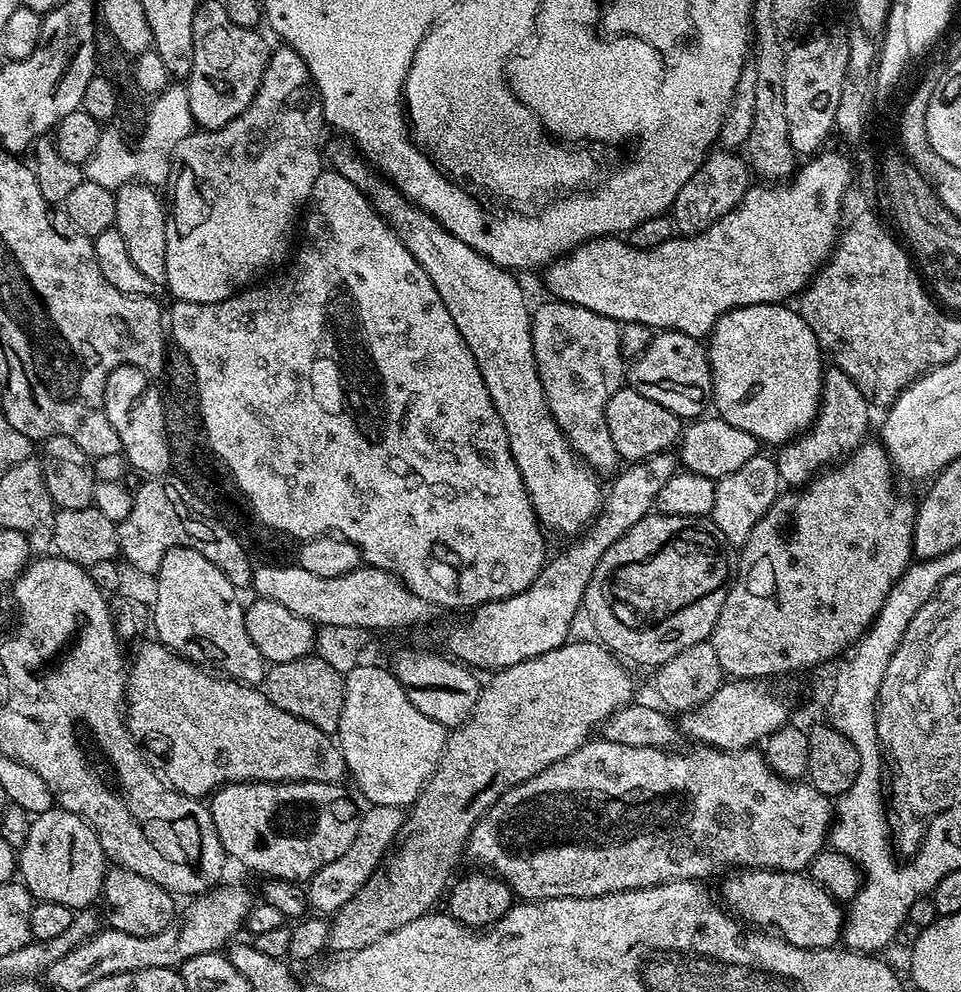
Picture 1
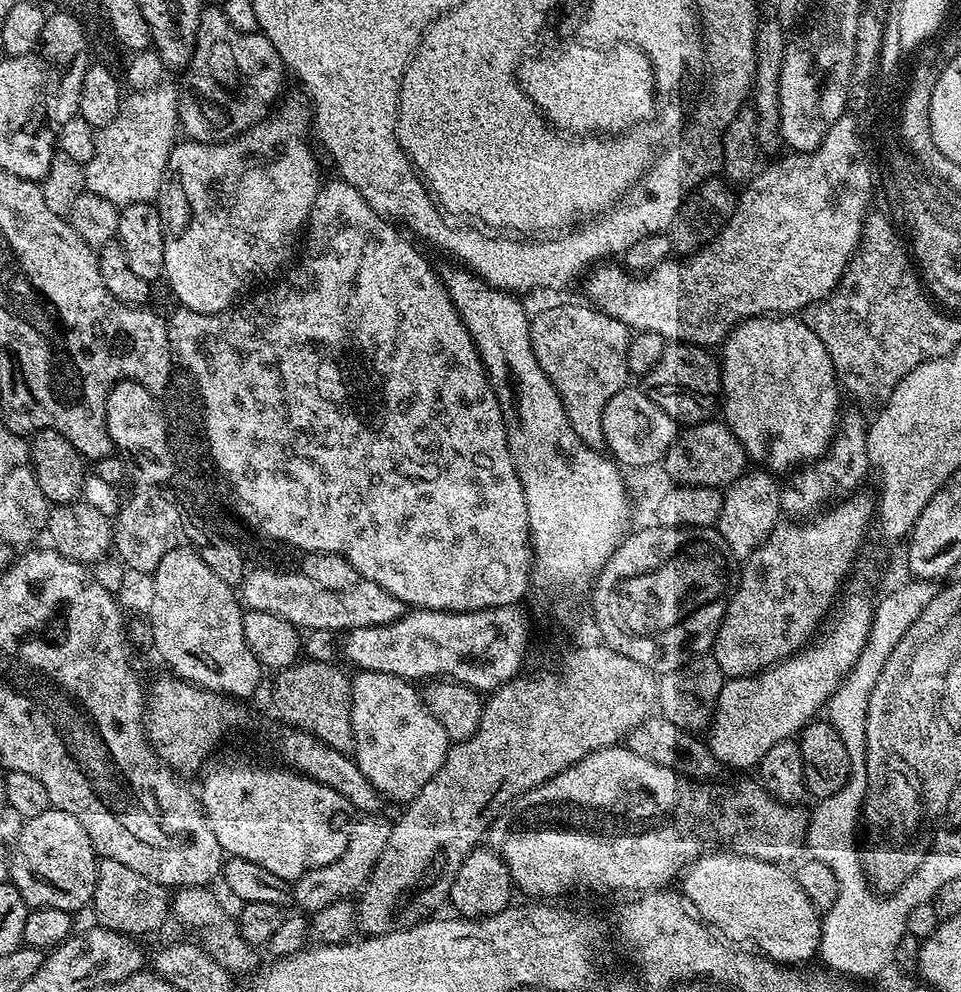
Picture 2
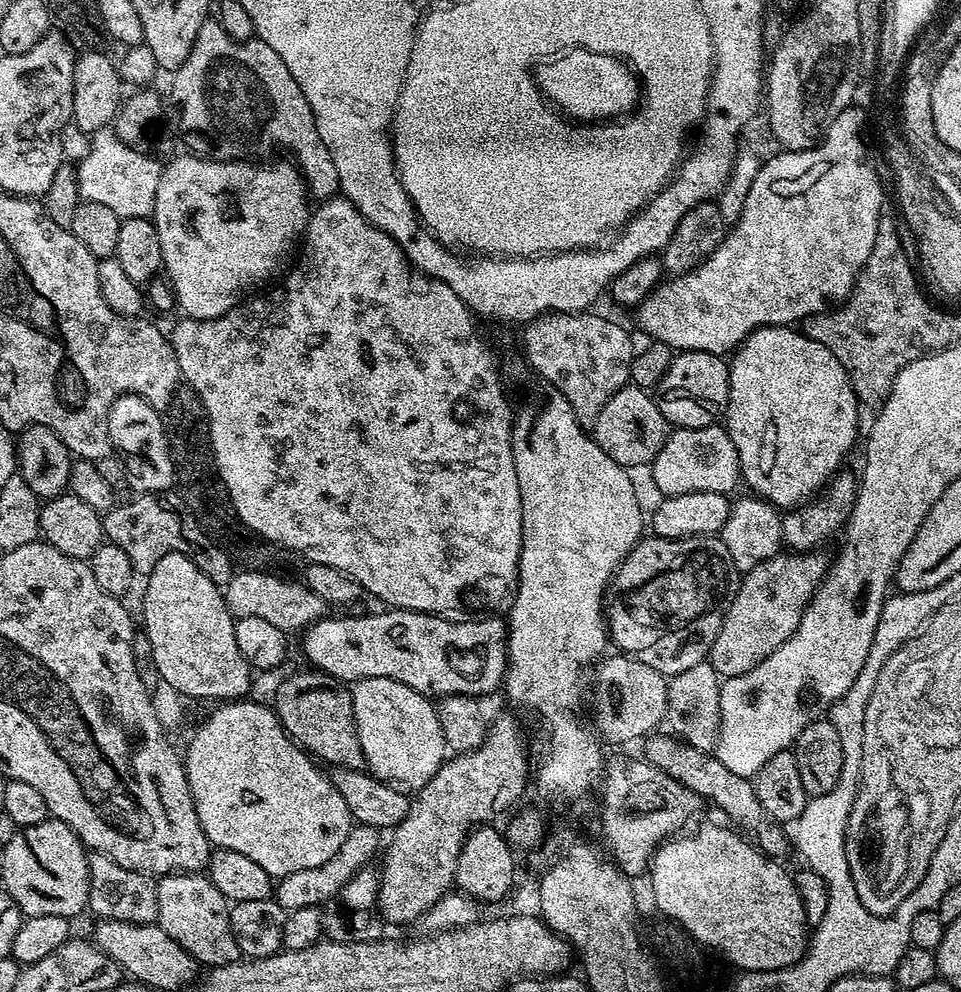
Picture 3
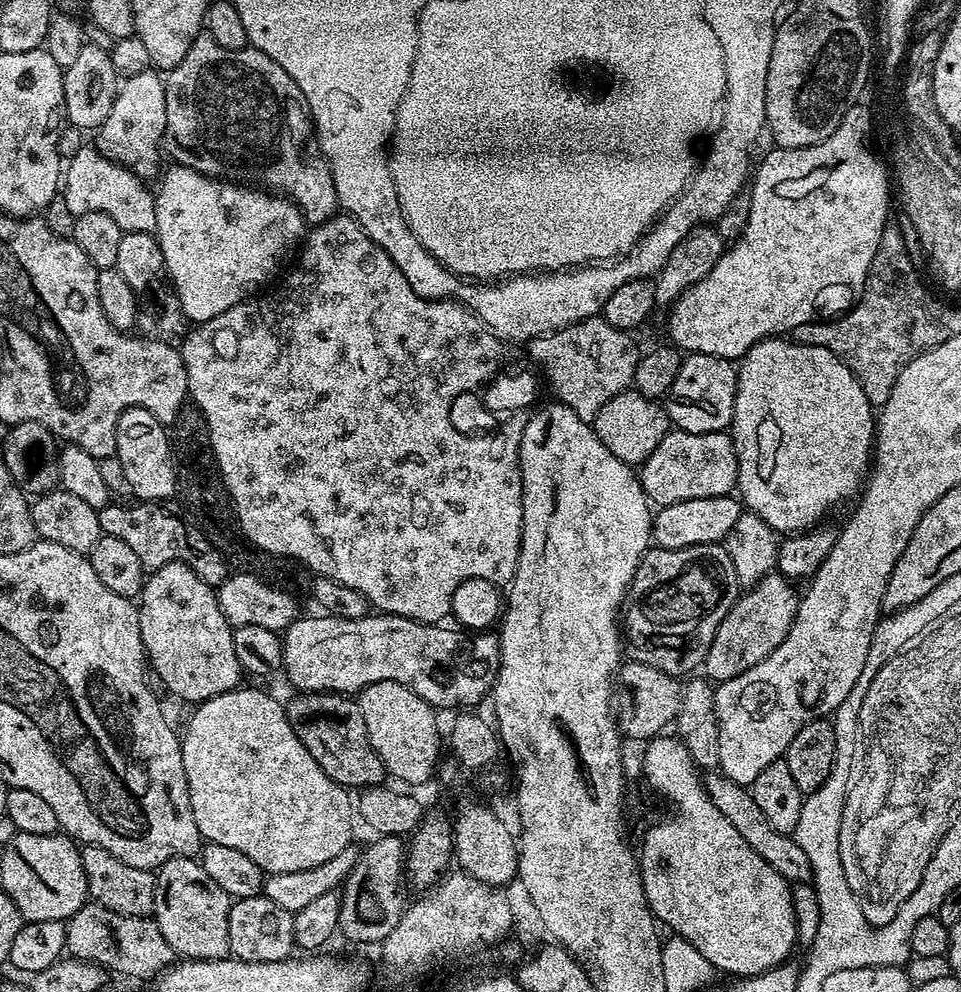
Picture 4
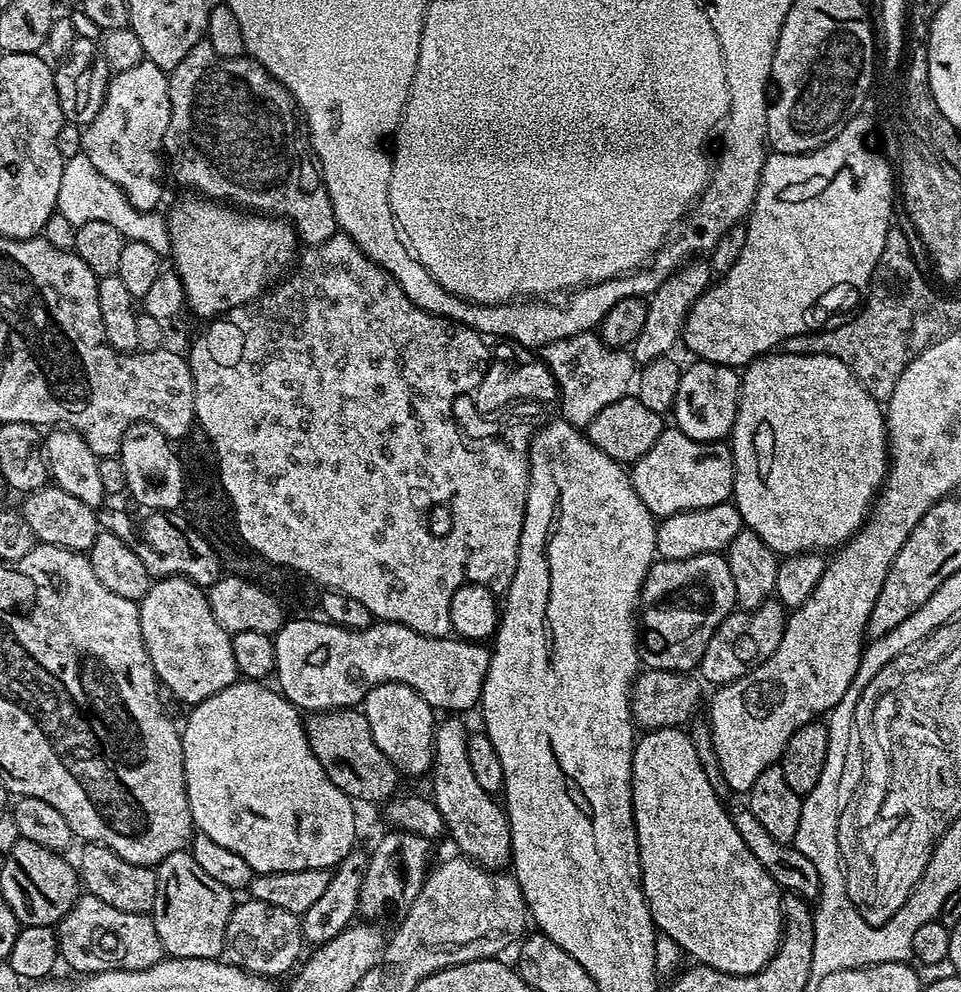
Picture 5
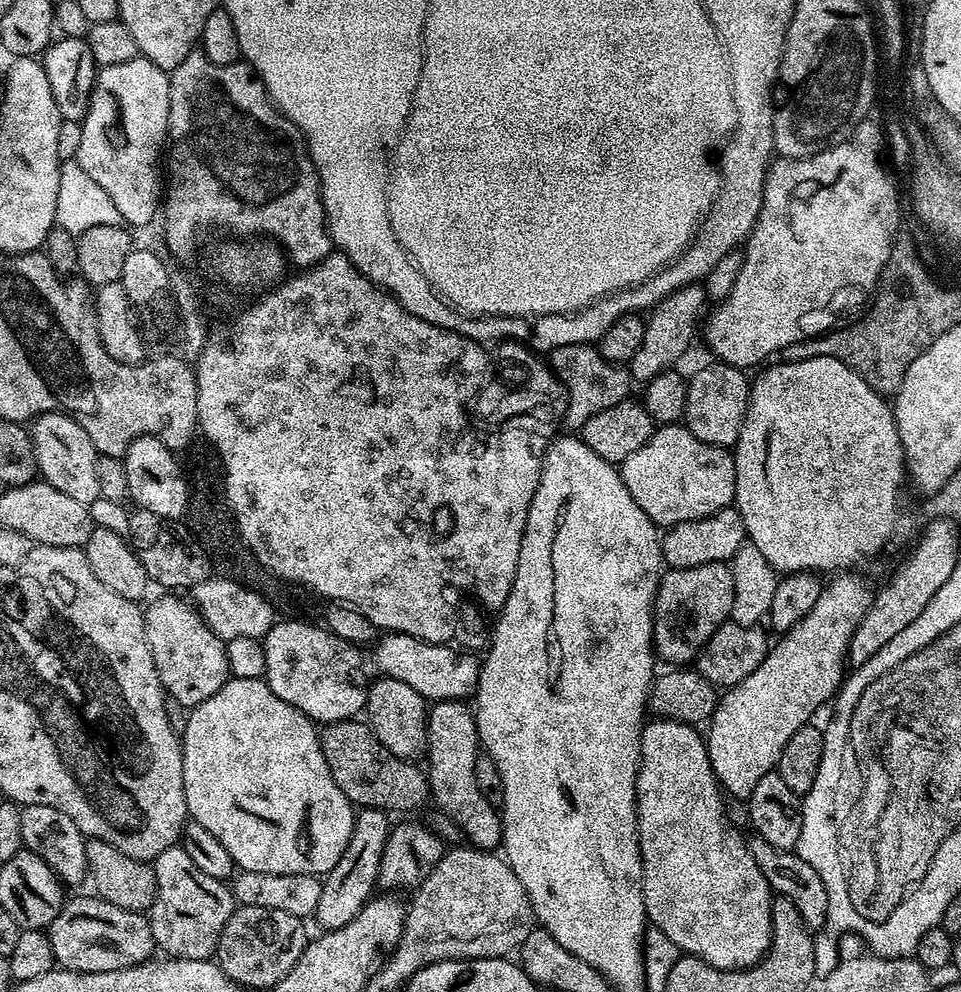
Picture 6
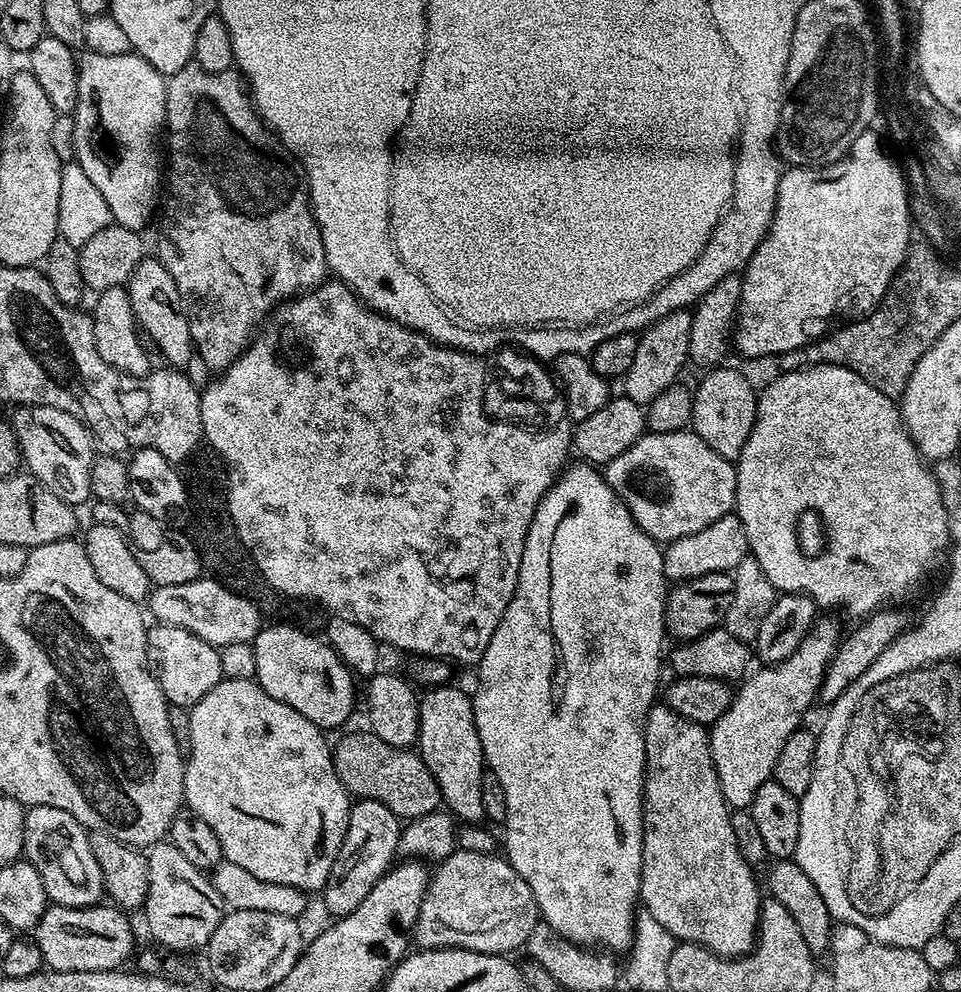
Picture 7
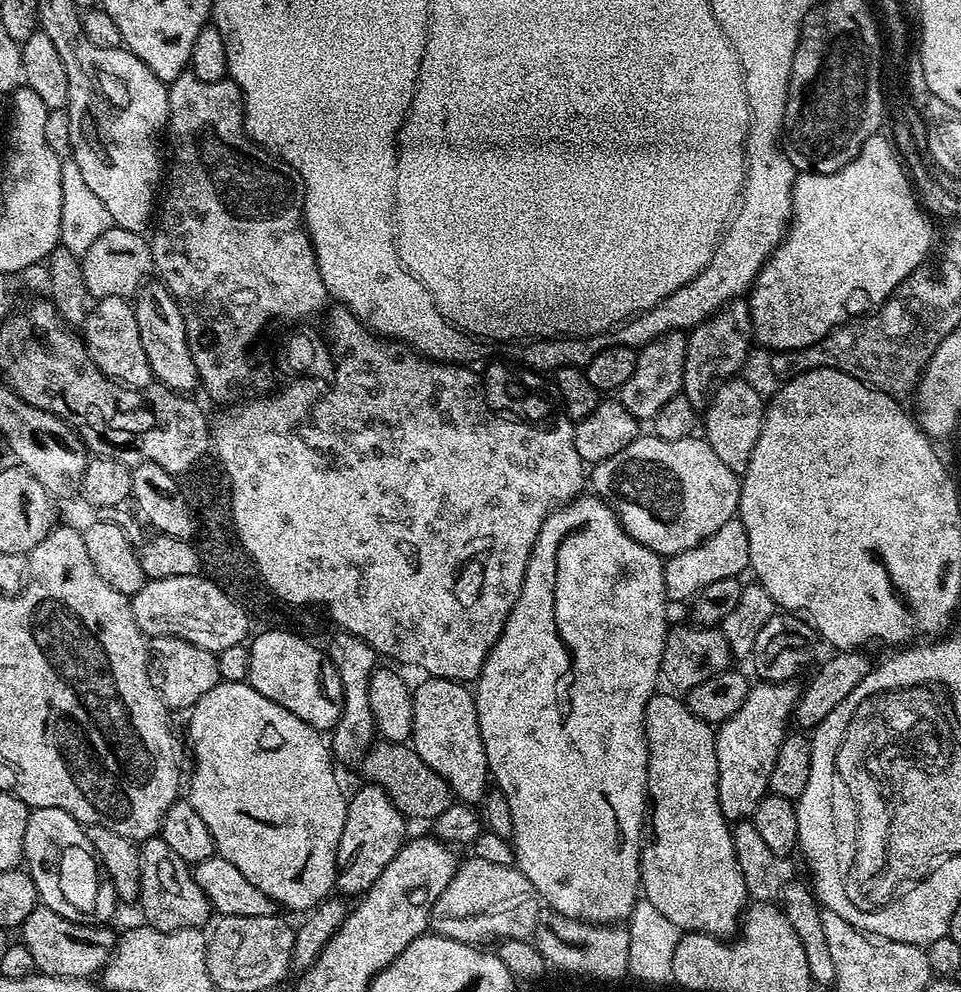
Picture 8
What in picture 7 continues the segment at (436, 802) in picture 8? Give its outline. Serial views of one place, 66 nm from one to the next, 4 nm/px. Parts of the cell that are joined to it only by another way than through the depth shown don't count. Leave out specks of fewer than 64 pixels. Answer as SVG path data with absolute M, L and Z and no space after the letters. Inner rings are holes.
M370 730L352 732L337 744L335 741L332 761L349 797L382 802L382 806L400 817L401 821L417 820L441 807L438 782L434 782L434 774L430 774L423 758L415 751L382 742L382 738Z

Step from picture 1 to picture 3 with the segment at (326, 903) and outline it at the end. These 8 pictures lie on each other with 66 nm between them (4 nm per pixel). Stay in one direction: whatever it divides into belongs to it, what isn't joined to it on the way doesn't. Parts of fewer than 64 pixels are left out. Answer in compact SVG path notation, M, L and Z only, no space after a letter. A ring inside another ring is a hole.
M356 824L350 830L350 834L346 834L346 842L342 842L338 854L334 854L330 862L322 862L322 866L310 866L310 870L294 870L294 874L279 877L274 888L274 899L288 912L303 908L320 908L327 900L327 904L335 901L346 884L354 878L354 874L358 874L373 863L376 851L378 856L382 848L380 836L382 836L381 829Z

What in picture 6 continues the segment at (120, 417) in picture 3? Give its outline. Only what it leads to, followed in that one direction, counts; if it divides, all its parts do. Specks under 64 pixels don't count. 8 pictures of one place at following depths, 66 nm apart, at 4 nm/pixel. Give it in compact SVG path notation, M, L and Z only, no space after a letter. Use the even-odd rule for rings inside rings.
M140 436L124 451L122 457L126 466L126 482L131 503L136 503L137 509L153 512L161 521L176 522L185 515L188 509L188 481L185 469L176 461L177 453L164 445L157 436Z

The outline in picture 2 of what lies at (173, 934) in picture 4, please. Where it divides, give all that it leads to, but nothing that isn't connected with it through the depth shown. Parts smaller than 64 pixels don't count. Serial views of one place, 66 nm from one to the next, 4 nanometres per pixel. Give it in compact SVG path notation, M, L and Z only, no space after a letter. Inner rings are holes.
M211 887L202 888L177 888L170 900L170 912L184 928L189 928L193 932L195 939L200 947L206 949L210 958L218 962L228 972L239 974L239 972L248 972L252 974L257 971L256 964L257 949L246 938L242 938L237 921L220 905L218 897L212 893Z

